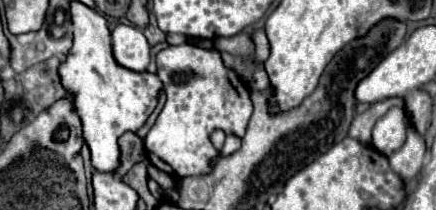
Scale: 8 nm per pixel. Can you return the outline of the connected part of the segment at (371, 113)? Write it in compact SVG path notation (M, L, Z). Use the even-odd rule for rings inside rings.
M394 97L394 99L386 99L382 103L374 103L370 105L366 111L358 113L350 125L348 135L354 139L362 139L362 143L370 143L372 141L372 129L374 123L390 109L390 107L402 107L402 99Z

